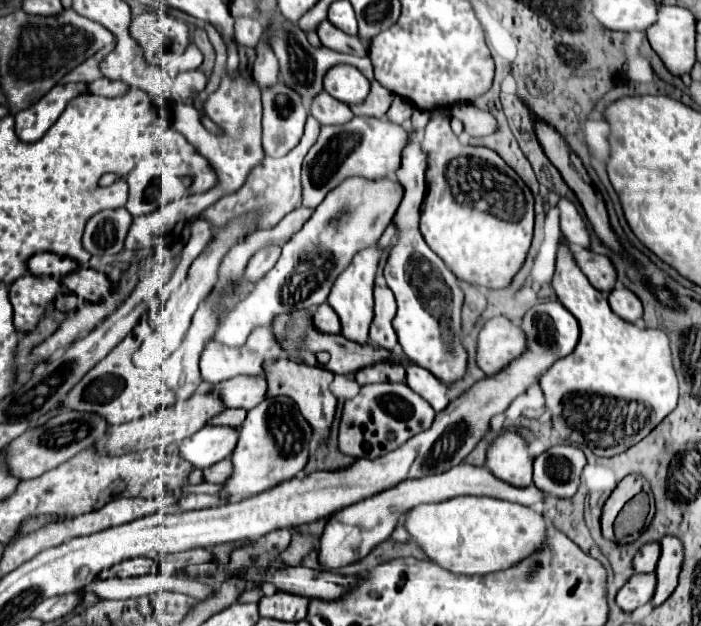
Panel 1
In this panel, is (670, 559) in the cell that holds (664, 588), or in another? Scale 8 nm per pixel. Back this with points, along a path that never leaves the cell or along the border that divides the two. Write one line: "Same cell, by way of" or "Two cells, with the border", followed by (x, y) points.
Same cell, by way of (666, 574)

